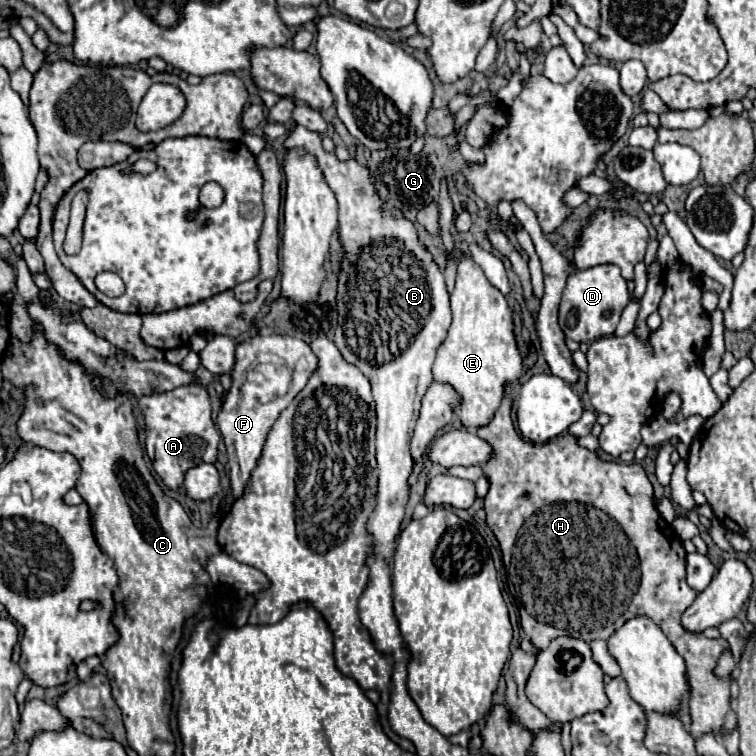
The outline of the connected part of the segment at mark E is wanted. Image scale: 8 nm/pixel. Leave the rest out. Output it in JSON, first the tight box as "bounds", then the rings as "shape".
{"bounds":[434,256,522,428],"shape":[[[462,256],[458,260],[456,288],[450,296],[450,306],[452,324],[446,340],[438,348],[434,380],[448,382],[456,388],[462,396],[462,404],[456,408],[460,422],[464,426],[478,428],[488,424],[492,414],[498,410],[504,396],[504,384],[516,382],[522,374],[522,358],[516,348],[512,310],[504,294],[488,282],[472,256]]]}

